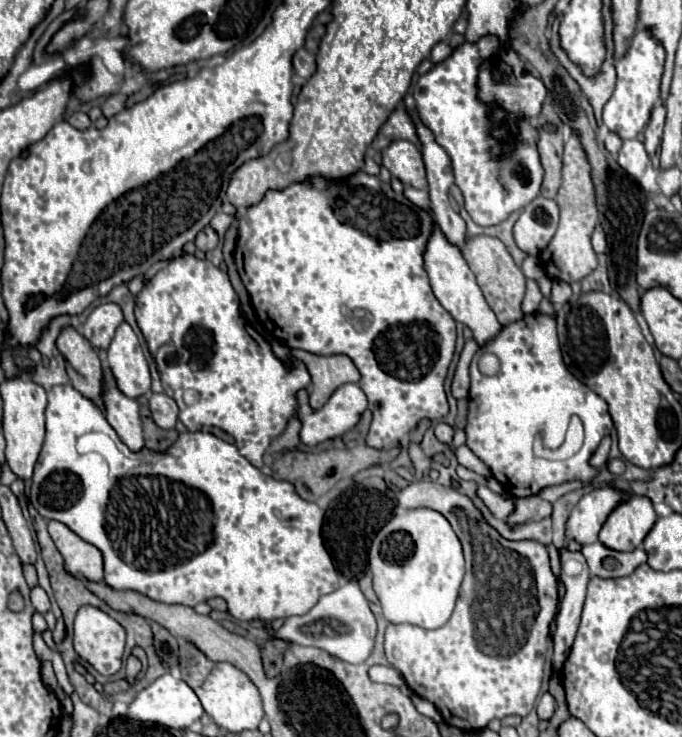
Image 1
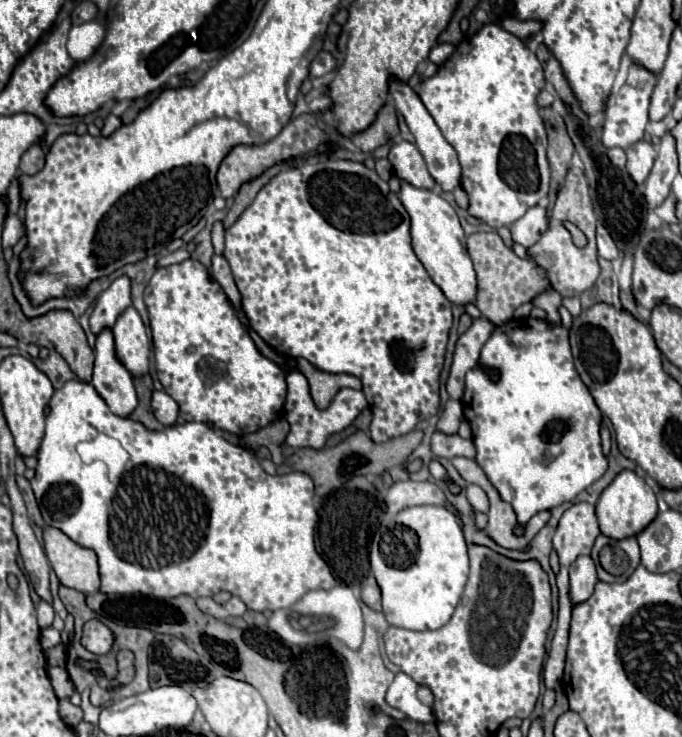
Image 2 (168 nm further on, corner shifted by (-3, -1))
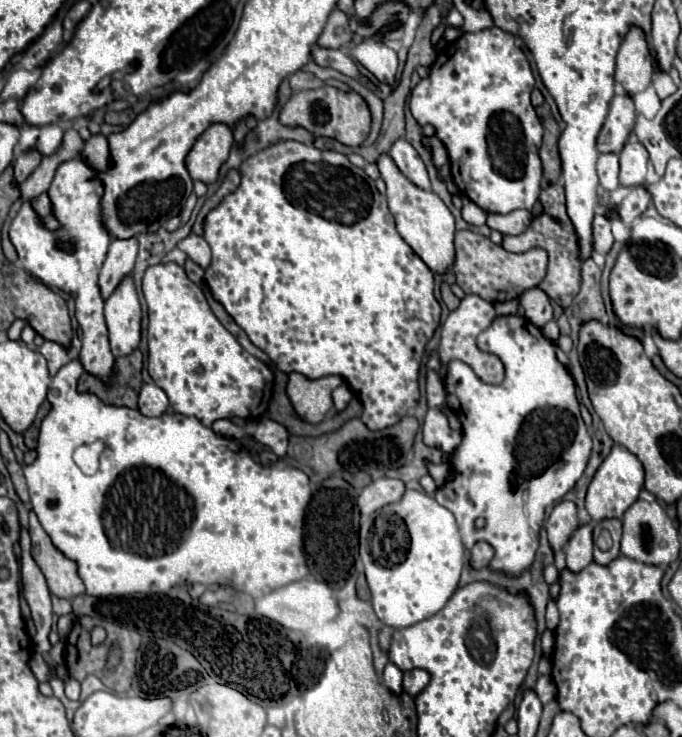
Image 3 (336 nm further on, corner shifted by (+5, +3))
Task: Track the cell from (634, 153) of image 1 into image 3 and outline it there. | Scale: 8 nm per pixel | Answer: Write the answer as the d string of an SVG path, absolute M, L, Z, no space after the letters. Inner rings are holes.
M626 144L620 152L620 184L624 186L644 186L648 172L648 152L646 148L636 144Z

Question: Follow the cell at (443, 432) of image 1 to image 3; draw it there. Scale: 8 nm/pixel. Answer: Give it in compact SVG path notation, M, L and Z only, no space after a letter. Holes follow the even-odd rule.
M476 544L470 550L470 568L472 570L484 568L490 560L492 560L492 548L488 548L488 544Z

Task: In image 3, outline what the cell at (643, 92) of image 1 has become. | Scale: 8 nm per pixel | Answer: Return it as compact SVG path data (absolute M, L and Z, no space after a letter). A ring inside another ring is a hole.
M614 96L610 102L606 122L598 134L598 146L596 146L598 152L618 154L634 128L634 118L636 118L634 102L628 100L628 96Z

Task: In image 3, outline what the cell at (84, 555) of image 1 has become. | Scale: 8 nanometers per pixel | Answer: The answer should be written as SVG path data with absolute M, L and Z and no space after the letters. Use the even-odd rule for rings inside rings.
M30 512L30 538L32 538L32 558L48 580L48 588L58 598L74 598L84 594L84 582L76 572L76 562L68 560L56 550L50 536L40 526L34 512Z

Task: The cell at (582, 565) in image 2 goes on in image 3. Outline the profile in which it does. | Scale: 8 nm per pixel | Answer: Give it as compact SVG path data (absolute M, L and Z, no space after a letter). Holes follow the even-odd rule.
M582 524L574 530L574 534L570 536L564 554L566 554L566 566L572 572L578 572L582 568L586 568L592 562L592 548L594 548L594 540L592 540L592 530L594 526Z

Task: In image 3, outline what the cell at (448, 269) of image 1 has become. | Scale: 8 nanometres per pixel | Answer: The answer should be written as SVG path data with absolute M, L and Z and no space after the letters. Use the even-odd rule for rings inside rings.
M382 154L378 158L378 170L382 180L386 182L386 198L388 208L396 220L398 234L406 240L406 244L426 262L426 266L432 272L444 274L452 266L452 240L454 240L454 216L448 210L448 206L440 200L438 194L430 190L416 188L394 164L394 160L388 154Z

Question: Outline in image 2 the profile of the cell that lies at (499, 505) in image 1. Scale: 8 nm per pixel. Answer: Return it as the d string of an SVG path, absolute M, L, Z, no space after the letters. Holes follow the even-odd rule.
M468 484L468 486L466 486L466 496L468 496L470 504L474 506L474 510L488 514L488 496L486 496L486 492L484 492L480 486Z

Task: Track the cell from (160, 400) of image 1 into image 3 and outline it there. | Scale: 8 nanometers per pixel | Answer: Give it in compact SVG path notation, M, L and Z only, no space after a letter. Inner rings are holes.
M142 384L140 398L138 398L138 410L144 416L160 416L168 410L168 398L162 388L156 384Z

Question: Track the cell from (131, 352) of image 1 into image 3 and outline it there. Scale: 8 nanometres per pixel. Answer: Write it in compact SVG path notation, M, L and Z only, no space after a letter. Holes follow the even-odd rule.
M132 274L124 276L112 296L104 302L104 316L110 332L110 348L114 356L126 356L140 344L140 300Z

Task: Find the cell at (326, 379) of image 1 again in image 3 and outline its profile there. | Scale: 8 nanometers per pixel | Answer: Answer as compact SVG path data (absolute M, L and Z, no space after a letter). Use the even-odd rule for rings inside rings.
M292 372L288 378L286 394L300 420L308 424L318 424L332 408L332 390L342 382L344 380L340 376L324 376L320 380L308 380L302 374Z

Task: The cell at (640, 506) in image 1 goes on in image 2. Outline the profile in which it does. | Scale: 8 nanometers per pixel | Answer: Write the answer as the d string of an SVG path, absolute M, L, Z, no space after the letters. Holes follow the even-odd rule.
M624 470L620 472L614 482L602 492L598 504L596 504L596 516L600 522L600 532L612 540L624 540L640 534L658 514L656 494L654 490L636 476L636 472Z

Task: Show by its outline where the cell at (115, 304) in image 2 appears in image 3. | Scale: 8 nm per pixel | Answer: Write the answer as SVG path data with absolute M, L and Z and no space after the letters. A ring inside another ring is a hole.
M114 238L108 248L108 256L104 260L104 266L100 270L100 294L102 298L108 298L112 294L112 288L120 284L120 276L126 276L132 272L134 262L138 256L138 240L136 238Z

